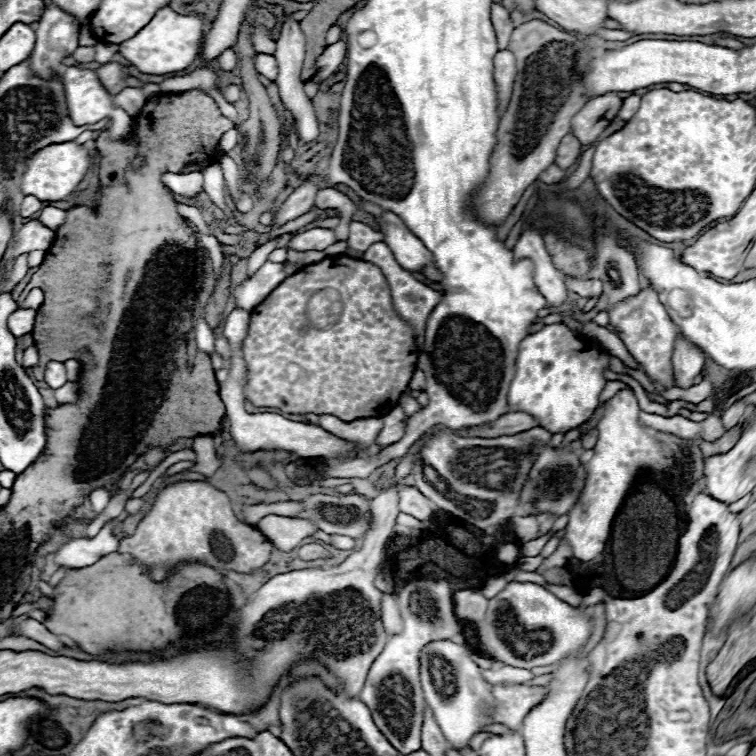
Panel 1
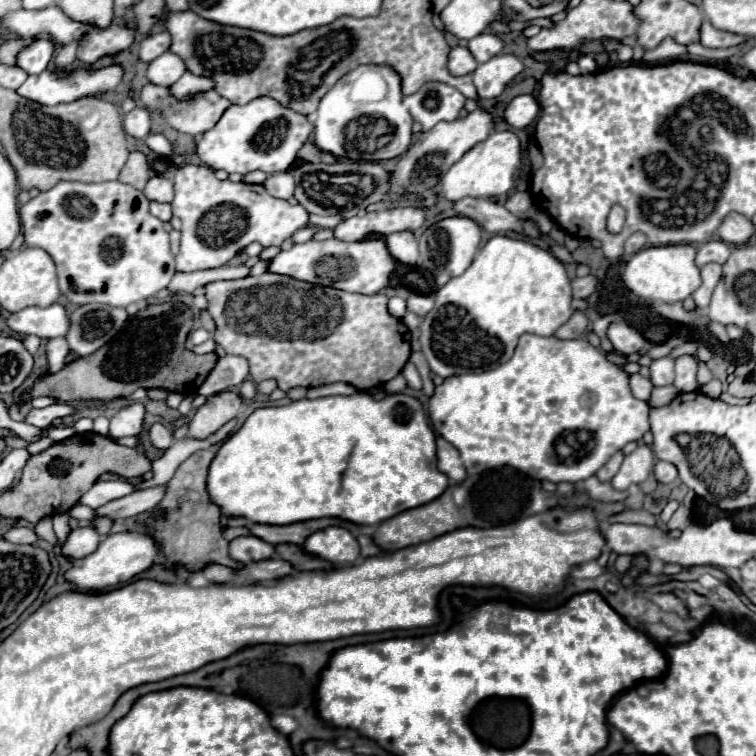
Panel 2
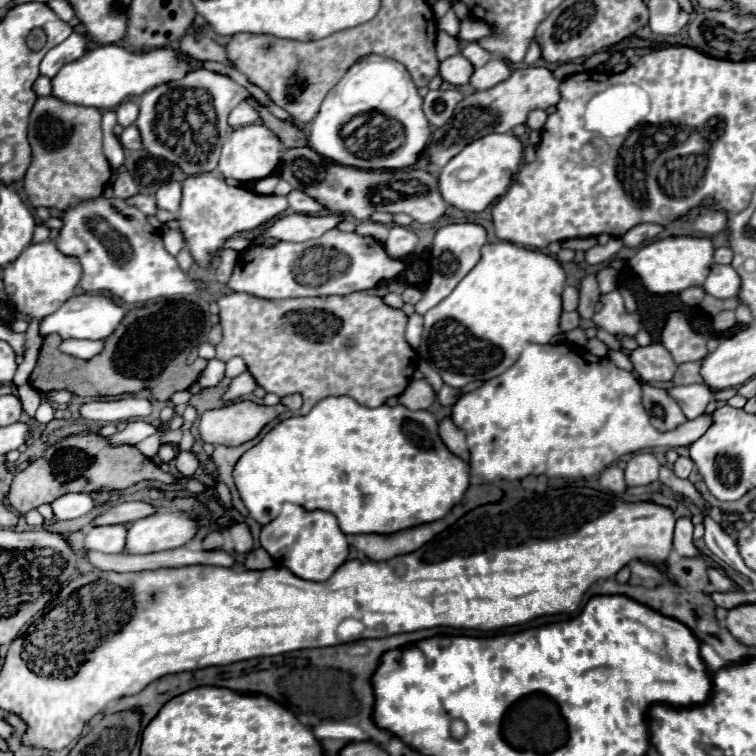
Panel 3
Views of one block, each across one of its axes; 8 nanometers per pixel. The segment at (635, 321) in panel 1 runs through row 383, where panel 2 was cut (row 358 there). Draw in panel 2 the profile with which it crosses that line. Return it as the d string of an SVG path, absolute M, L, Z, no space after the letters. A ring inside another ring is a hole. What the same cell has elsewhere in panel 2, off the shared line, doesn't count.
M670 356L652 360L650 364L650 380L654 386L668 386L674 382L674 360Z

